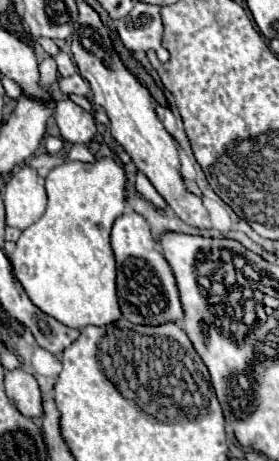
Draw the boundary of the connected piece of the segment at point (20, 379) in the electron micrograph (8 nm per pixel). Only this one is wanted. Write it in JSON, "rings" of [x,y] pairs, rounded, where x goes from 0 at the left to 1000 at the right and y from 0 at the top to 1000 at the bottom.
{"rings":[[[79,798],[22,803],[14,837],[22,859],[43,868],[43,876],[65,885],[72,898],[100,907],[143,907],[158,898],[143,872],[143,842],[115,811],[86,807]]]}

